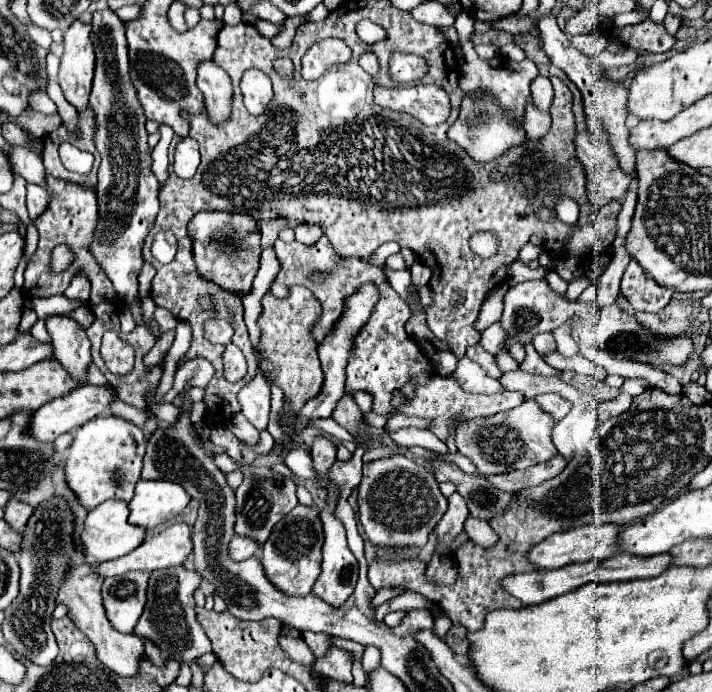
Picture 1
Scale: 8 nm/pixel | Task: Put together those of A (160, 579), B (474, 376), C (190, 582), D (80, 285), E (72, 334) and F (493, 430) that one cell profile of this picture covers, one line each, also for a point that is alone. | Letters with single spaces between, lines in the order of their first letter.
A C
B
D
E
F

